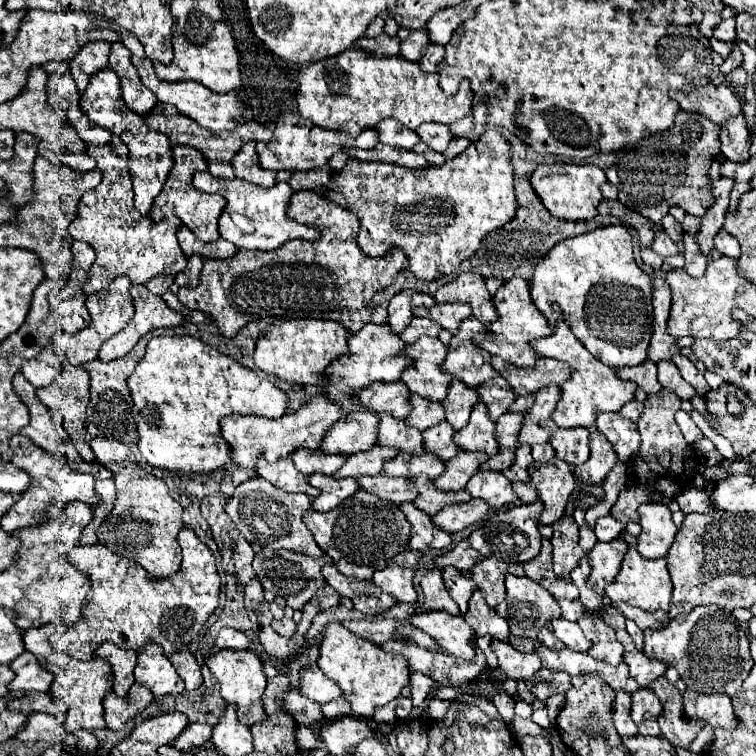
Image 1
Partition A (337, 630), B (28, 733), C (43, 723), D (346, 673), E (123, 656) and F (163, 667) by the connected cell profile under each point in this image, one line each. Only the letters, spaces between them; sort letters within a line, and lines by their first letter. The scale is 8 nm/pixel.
A D
B C
E
F

